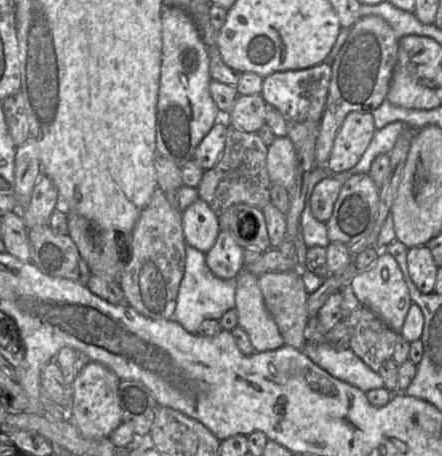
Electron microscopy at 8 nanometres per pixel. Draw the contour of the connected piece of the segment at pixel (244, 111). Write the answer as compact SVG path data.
M261 94L239 95L225 120L235 128L249 133L257 133L266 124L269 109Z

